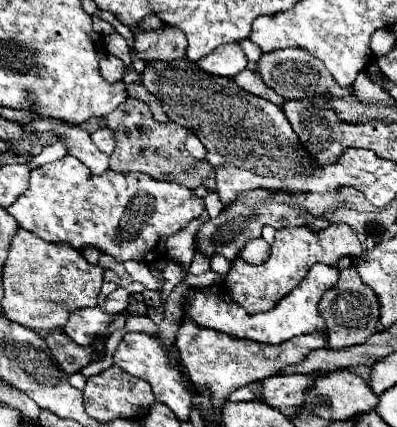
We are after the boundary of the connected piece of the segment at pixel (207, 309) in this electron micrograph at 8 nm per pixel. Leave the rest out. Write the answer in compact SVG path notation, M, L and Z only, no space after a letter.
M317 264L309 270L305 280L297 288L293 288L281 302L277 302L273 310L261 312L261 314L247 314L245 310L241 310L241 306L237 306L237 302L229 298L229 292L225 290L225 286L211 286L207 290L195 288L195 296L189 308L185 310L185 314L191 316L199 326L215 328L235 338L251 338L251 340L265 342L265 344L281 344L283 340L289 340L293 336L311 334L313 330L323 330L325 318L319 314L319 300L325 290L337 284L337 280L339 280L337 268Z

